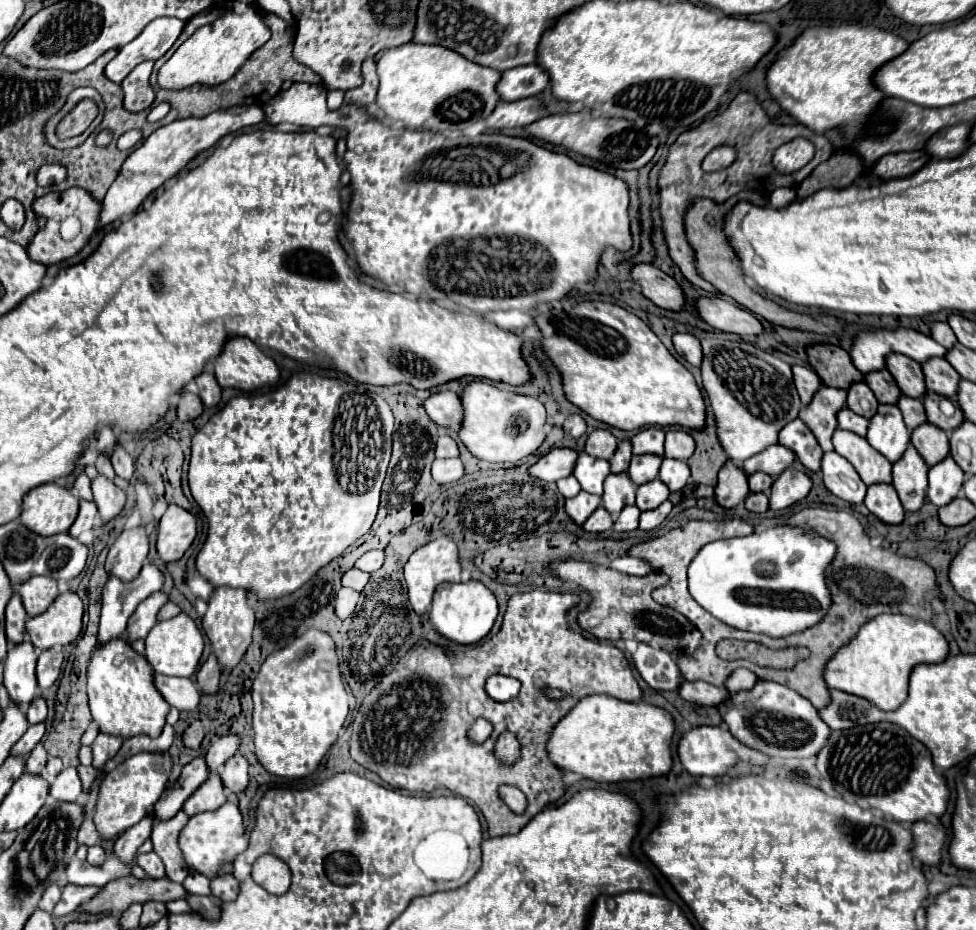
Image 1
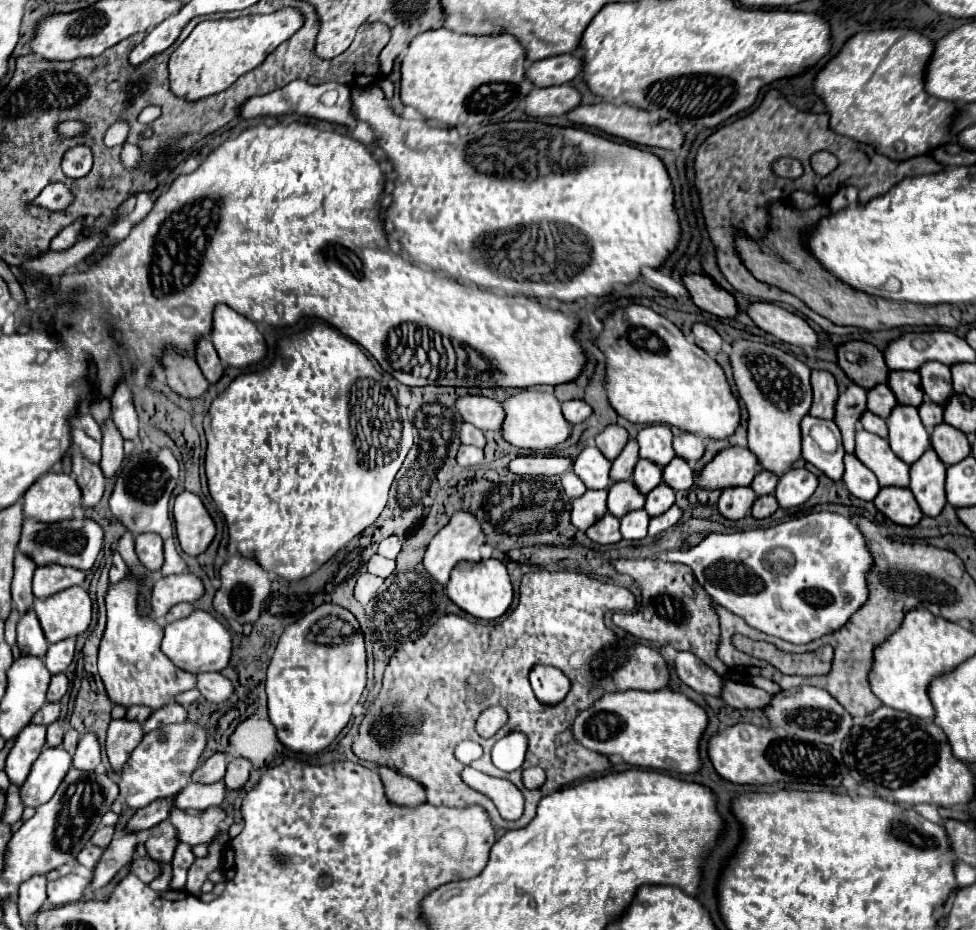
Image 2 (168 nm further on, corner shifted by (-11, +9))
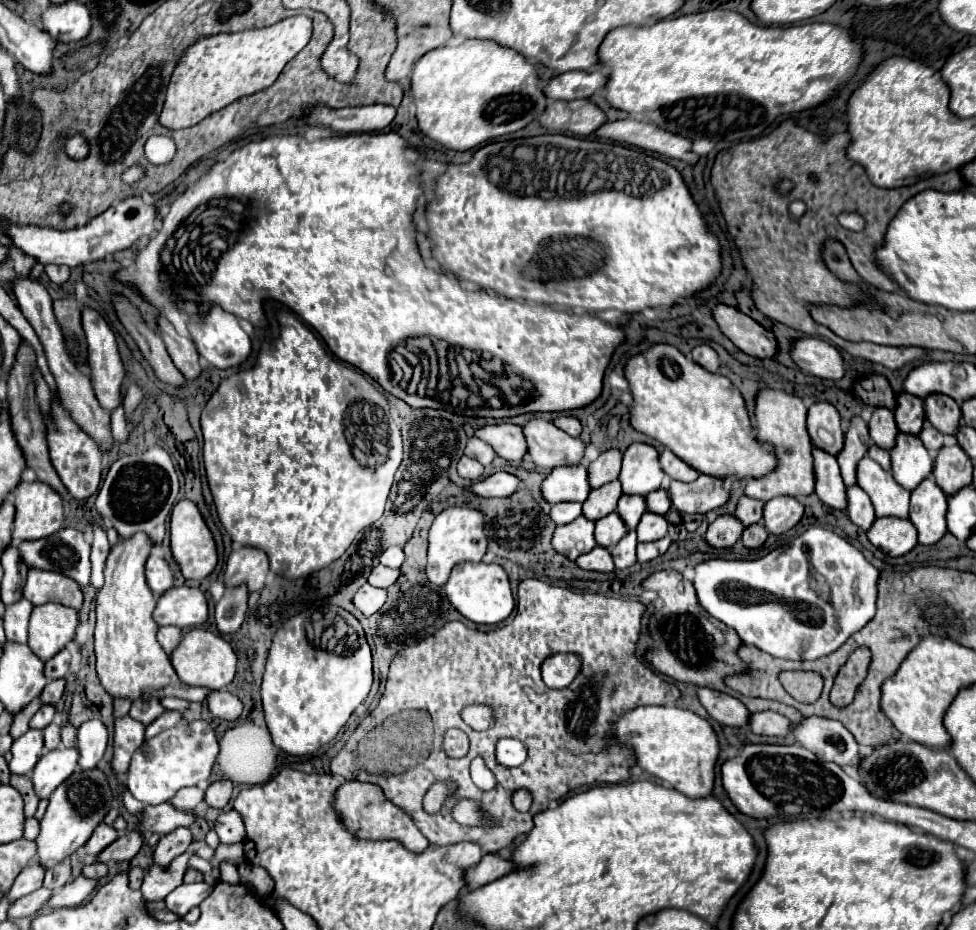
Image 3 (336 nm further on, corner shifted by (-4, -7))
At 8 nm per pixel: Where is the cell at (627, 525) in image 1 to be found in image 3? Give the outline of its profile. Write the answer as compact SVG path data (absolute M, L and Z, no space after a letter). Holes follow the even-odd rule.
M631 530L631 532L627 532L619 540L619 544L615 544L615 546L609 548L615 566L621 568L621 570L633 566L637 562L637 550L635 548L637 548L637 534Z

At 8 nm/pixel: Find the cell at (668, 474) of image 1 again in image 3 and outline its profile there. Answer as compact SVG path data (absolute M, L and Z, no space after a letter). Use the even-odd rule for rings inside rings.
M659 488L659 490L651 492L651 494L647 494L645 500L647 500L647 510L649 512L667 514L669 508L671 508L671 496L669 496L669 492L665 488Z

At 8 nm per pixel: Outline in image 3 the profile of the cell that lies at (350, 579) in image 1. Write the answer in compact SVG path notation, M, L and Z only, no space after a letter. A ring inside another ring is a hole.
M375 566L369 574L369 584L375 588L389 588L399 576L399 570L391 570L387 566Z

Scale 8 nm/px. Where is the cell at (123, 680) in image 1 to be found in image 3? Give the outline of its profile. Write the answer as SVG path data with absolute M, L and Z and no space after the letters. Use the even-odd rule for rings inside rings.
M147 536L135 540L121 540L107 558L105 584L97 594L97 624L95 624L95 656L97 676L105 692L113 698L125 700L163 700L167 696L183 698L189 702L203 702L209 694L207 688L193 688L183 684L171 668L169 656L157 642L157 624L151 618L157 598L145 582L145 560L153 544Z

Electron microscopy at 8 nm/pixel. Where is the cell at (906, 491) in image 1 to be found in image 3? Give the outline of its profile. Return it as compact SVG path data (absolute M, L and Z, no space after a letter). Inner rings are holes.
M931 476L911 490L909 520L915 524L921 544L935 544L947 532L945 512L947 496Z

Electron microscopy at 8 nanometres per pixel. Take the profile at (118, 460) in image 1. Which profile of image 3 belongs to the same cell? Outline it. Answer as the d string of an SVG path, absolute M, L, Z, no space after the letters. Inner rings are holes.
M83 310L83 330L85 330L85 340L87 340L87 348L89 348L89 378L91 378L91 384L93 384L93 390L95 390L95 396L101 404L103 410L107 412L113 412L121 406L123 402L123 396L121 396L121 386L123 386L123 380L125 380L125 370L123 370L123 364L121 364L121 358L119 358L119 352L117 352L117 342L115 342L115 336L111 332L111 328L107 326L107 322L95 312L95 310Z

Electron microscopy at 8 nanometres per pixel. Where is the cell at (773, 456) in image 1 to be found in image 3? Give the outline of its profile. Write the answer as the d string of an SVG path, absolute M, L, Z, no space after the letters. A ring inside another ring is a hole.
M699 474L693 482L675 482L667 484L671 492L671 502L679 512L685 514L707 514L731 498L729 490L723 486L723 478Z

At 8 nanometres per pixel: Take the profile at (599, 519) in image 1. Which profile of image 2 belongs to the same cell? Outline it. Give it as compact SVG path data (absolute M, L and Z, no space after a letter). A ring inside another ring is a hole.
M606 514L594 526L590 526L586 530L586 536L592 542L604 544L604 546L606 544L618 544L622 540L622 536L620 536L620 520L614 518L612 514Z

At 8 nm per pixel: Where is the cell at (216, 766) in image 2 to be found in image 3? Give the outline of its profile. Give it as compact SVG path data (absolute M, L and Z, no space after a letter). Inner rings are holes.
M191 786L191 788L179 790L175 800L171 800L171 804L179 810L193 810L203 800L205 800L205 790L199 786Z

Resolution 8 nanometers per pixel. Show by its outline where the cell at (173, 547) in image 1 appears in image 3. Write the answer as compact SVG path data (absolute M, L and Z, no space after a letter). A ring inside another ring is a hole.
M179 500L171 512L171 554L177 562L177 566L181 568L183 576L189 580L203 580L207 578L213 568L217 566L217 550L215 550L215 542L213 536L207 528L207 524L203 522L197 506L191 500Z

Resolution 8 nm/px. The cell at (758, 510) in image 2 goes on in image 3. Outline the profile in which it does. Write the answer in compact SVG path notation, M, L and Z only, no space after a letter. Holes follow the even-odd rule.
M751 524L749 528L743 530L743 536L741 538L743 538L743 544L747 548L757 548L757 546L761 546L765 542L767 530L763 528L763 524Z

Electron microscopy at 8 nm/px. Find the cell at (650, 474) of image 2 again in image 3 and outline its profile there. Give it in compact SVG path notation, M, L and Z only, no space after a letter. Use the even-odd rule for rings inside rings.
M623 494L619 498L617 512L619 512L619 516L623 518L623 522L627 524L629 530L635 530L639 518L645 514L645 510L647 510L647 506L645 506L643 496L627 496L627 494Z

